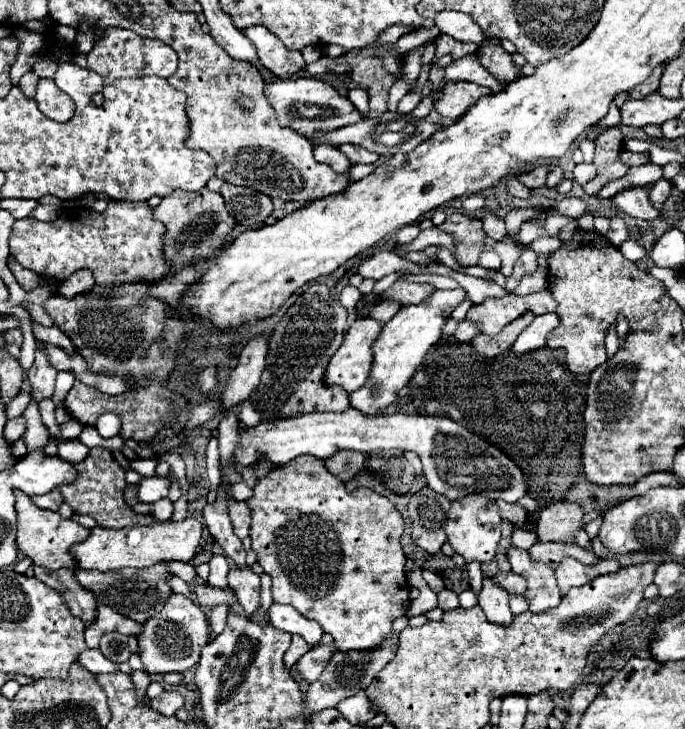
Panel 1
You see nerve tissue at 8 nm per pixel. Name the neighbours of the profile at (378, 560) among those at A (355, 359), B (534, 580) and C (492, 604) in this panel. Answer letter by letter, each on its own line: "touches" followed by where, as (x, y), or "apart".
A: apart
B: apart
C: apart

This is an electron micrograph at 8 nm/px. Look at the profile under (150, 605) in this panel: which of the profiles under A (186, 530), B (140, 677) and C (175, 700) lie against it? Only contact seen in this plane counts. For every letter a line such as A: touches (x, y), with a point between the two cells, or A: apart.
A: touches (120, 568)
B: apart
C: apart

